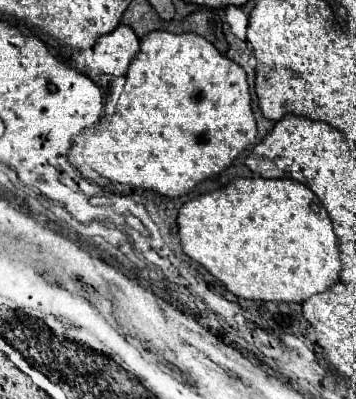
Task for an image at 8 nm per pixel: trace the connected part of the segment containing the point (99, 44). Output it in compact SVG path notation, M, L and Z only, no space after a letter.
M118 26L114 32L100 36L94 44L94 62L96 66L112 76L124 76L128 72L130 60L140 48L140 40L130 30L130 26Z

